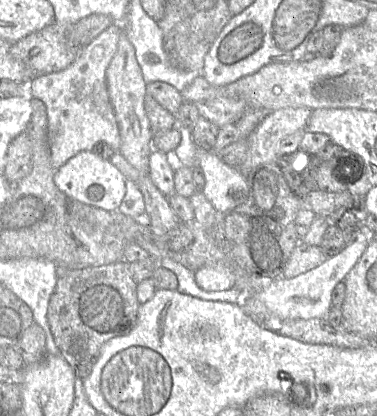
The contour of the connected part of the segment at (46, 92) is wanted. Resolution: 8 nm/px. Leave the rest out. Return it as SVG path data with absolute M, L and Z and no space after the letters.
M112 24L90 44L81 48L78 56L69 66L60 71L34 76L28 84L28 95L41 100L46 107L50 159L54 169L64 165L80 151L91 150L96 141L106 141L114 152L119 152L119 128L107 91L106 70L117 51L121 33L121 25Z

